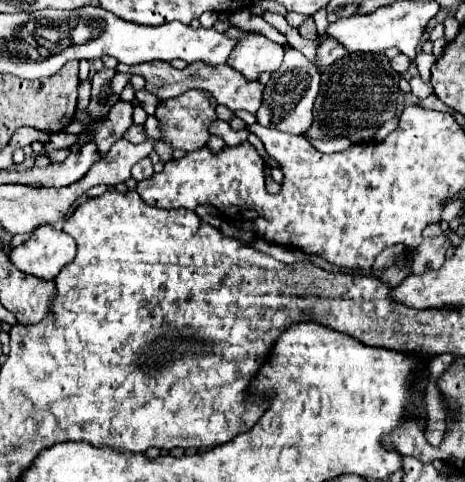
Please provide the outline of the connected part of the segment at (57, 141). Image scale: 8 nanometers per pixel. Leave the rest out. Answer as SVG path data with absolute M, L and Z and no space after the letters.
M59 132L59 134L49 134L49 140L45 142L43 152L49 154L49 152L53 152L53 150L69 148L71 144L77 142L77 138L79 138L79 136L71 136L71 134L63 134L63 132Z

